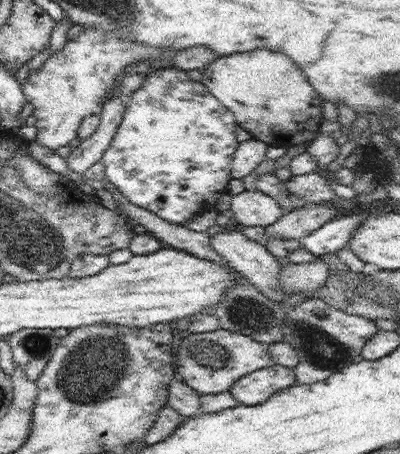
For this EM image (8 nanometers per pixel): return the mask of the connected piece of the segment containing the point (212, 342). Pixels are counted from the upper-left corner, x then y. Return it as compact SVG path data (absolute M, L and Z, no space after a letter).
M222 328L190 333L182 339L176 353L179 379L191 386L199 395L229 391L230 387L243 376L275 363L267 347L257 340Z

